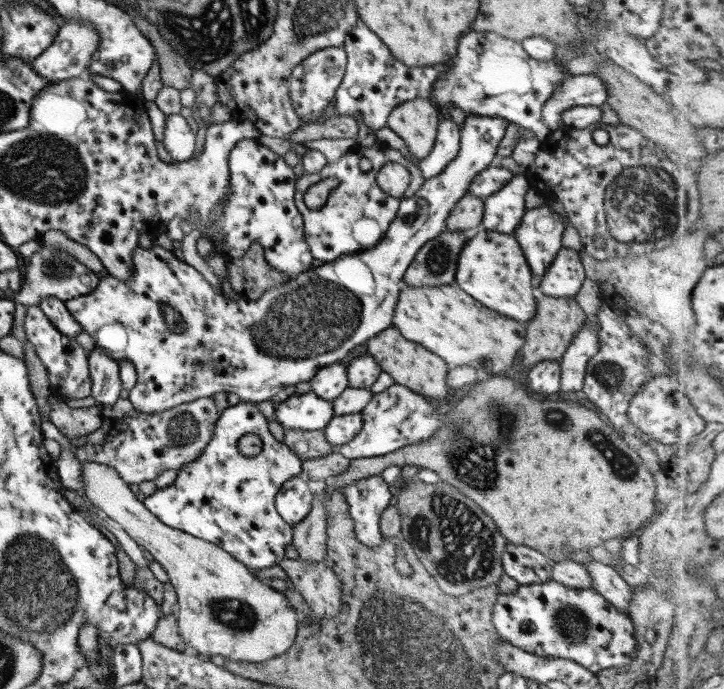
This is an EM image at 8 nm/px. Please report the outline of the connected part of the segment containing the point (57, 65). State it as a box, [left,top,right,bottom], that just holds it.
[29,20,98,83]

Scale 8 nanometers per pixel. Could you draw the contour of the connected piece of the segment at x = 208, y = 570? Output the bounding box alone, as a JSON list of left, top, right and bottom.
[80,460,299,663]

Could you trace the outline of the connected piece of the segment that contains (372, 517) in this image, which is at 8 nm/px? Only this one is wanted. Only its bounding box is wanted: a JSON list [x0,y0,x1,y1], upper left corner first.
[342,475,391,549]

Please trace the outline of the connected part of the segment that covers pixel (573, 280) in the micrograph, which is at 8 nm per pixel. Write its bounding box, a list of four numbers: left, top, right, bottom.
[533,247,584,299]

